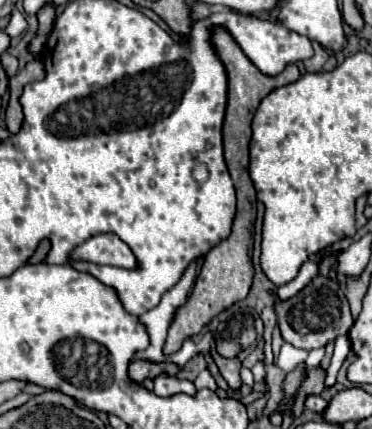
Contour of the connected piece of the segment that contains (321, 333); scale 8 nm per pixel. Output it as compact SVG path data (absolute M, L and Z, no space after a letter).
M325 276L313 278L309 286L305 286L295 298L291 298L285 304L275 300L275 310L277 310L277 320L279 320L283 340L303 350L323 348L327 342L335 340L337 336L347 336L353 326L353 318L349 312L349 302L345 298L345 292L341 290L337 282Z

